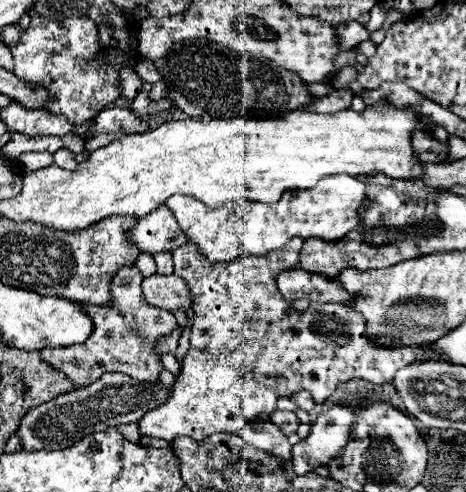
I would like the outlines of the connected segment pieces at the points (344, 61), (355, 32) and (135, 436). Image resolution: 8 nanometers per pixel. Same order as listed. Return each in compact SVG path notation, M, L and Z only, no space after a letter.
M355 48L348 51L341 51L334 59L334 63L336 65L336 69L340 69L344 66L351 66L355 67L354 65L357 64L356 61L357 51Z
M358 21L340 23L340 25L336 25L336 31L340 33L340 39L344 41L344 49L352 49L352 47L360 45L362 41L370 39L370 31Z
M132 423L132 425L118 425L116 427L128 441L140 441L142 435L138 433L138 423Z

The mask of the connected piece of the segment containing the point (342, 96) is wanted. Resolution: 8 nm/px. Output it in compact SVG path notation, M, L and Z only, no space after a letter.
M338 89L338 91L334 91L330 97L316 99L316 101L310 103L306 109L308 109L308 111L318 111L318 113L338 113L338 111L350 107L352 97L354 97L352 89Z

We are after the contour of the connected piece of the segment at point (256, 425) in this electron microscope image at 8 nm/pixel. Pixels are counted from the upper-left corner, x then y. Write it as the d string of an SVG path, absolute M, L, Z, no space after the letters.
M248 421L238 433L248 445L254 445L258 449L276 453L284 459L290 459L292 445L288 443L286 435L272 423L272 421Z

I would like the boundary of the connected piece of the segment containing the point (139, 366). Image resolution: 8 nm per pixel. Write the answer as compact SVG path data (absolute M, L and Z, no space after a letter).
M134 265L120 267L110 283L112 301L108 305L78 303L94 323L94 333L90 335L90 339L82 345L40 351L42 359L50 367L64 371L64 375L72 381L74 389L94 383L106 371L120 371L134 377L136 381L146 381L146 383L160 381L160 373L164 371L164 365L160 359L162 355L156 353L156 345L162 335L168 335L176 329L176 317L164 309L156 309L148 305L142 299L140 293L142 279L144 275Z

